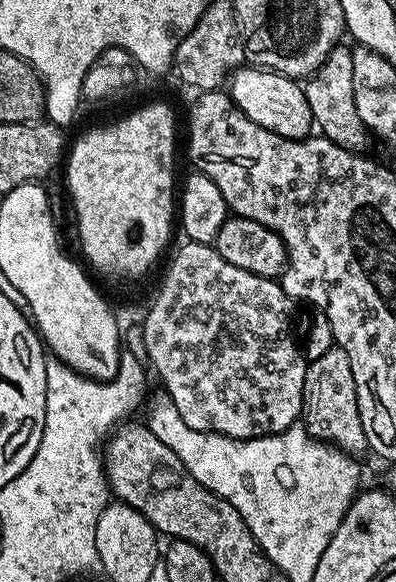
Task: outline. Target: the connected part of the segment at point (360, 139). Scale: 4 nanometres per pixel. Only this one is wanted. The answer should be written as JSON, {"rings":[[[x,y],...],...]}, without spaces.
{"rings":[[[346,43],[335,45],[318,70],[305,78],[304,88],[314,124],[320,130],[321,136],[345,149],[362,151],[365,150],[368,130],[364,119],[360,119],[360,111],[356,111],[356,99],[352,91],[353,54],[354,49],[346,46]]]}

